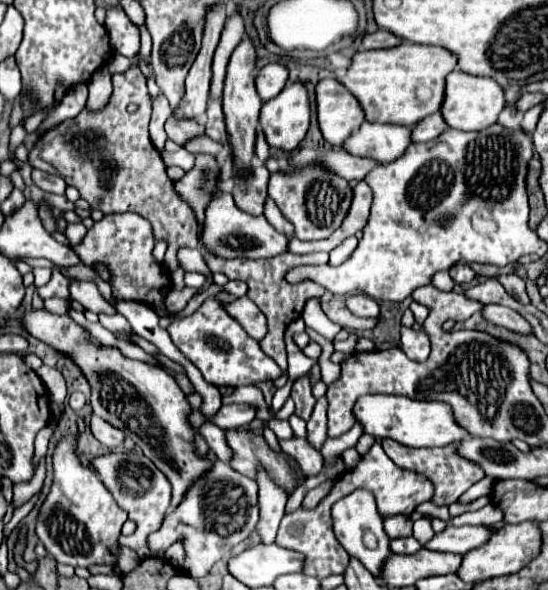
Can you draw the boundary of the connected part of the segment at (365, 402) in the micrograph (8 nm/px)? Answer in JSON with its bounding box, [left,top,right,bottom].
[354,393,468,447]

